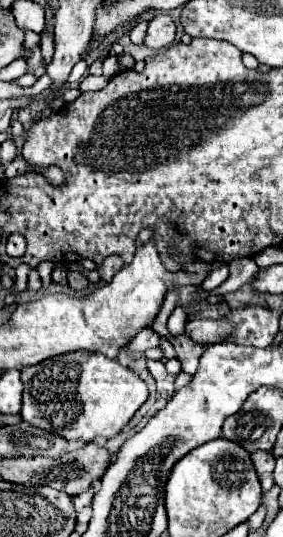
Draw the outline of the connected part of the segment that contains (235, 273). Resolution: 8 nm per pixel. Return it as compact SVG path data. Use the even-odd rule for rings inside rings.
M244 257L244 259L236 259L236 261L230 261L228 263L228 269L230 269L230 275L226 279L226 283L216 289L220 295L226 295L230 291L236 291L240 289L242 285L246 283L252 283L252 279L256 277L258 273L258 265L254 263L252 257Z

